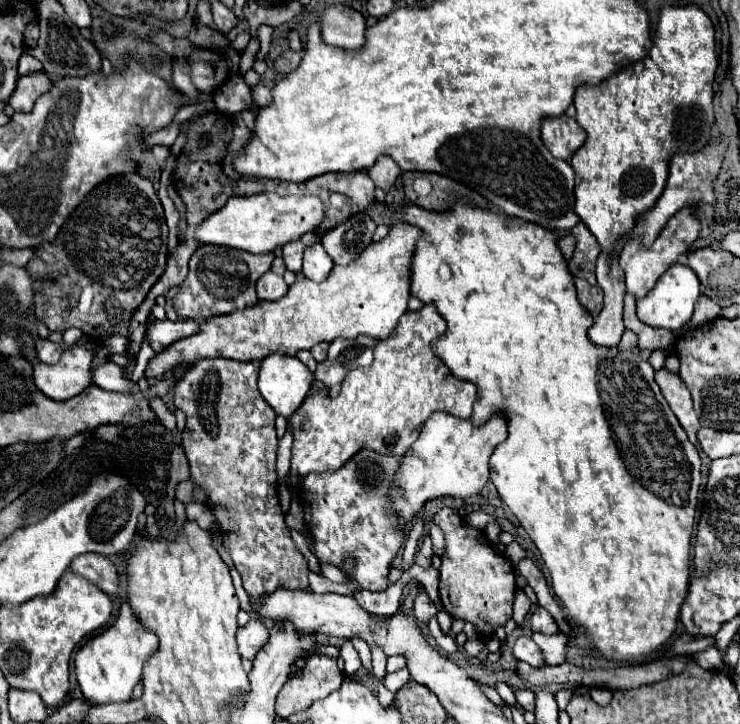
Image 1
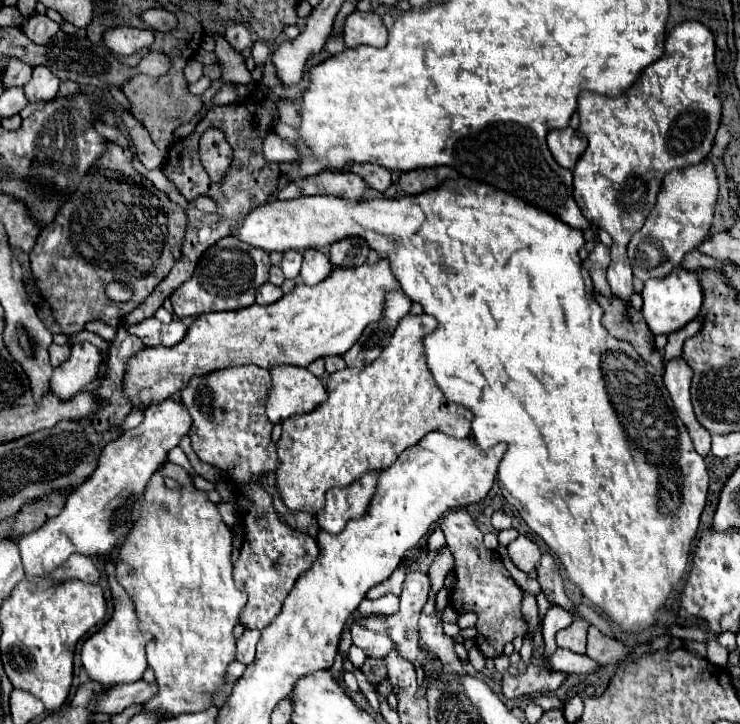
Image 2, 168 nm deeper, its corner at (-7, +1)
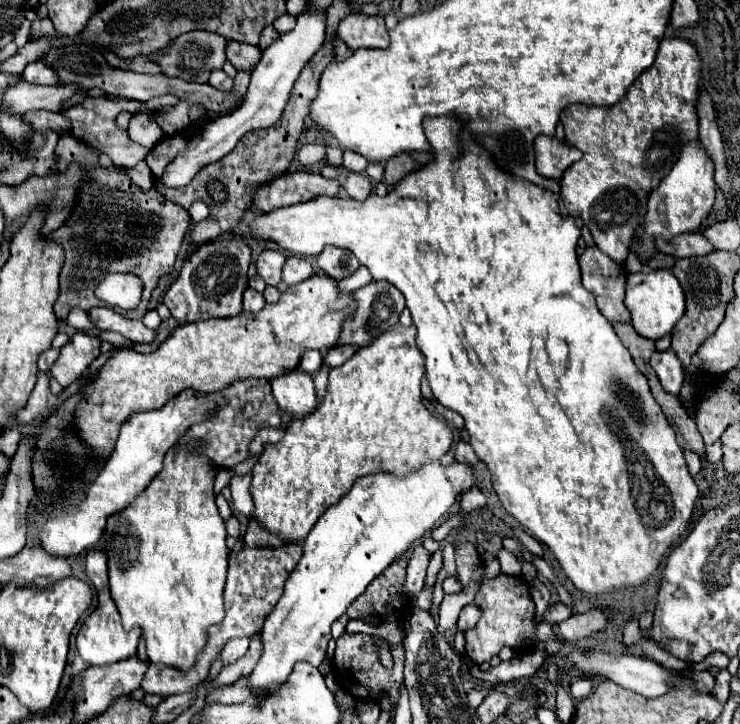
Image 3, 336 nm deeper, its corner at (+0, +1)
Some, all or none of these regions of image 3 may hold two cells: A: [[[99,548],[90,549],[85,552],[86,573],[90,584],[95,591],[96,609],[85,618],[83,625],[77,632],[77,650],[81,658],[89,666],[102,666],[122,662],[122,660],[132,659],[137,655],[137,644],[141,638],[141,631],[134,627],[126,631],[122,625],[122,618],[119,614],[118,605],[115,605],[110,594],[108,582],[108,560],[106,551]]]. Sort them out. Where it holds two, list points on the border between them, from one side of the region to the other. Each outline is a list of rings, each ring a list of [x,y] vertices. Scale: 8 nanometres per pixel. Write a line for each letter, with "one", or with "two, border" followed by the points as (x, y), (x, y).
A: one

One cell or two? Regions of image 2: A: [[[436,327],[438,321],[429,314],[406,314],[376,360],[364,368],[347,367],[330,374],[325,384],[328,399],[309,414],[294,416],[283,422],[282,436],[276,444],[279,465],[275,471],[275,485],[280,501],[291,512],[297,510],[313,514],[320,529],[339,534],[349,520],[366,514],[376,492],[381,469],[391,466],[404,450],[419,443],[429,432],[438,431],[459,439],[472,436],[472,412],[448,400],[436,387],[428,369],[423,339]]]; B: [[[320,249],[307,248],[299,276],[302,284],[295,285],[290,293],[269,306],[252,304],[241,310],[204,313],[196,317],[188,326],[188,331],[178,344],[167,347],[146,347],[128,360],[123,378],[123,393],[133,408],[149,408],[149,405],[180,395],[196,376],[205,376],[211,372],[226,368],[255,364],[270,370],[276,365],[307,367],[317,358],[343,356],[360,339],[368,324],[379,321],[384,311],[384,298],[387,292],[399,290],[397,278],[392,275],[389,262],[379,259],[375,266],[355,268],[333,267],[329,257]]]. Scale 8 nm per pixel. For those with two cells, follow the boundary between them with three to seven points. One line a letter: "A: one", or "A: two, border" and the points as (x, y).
A: two, border (379, 471), (368, 471), (348, 485), (333, 487), (325, 495), (324, 505), (314, 514)
B: two, border (333, 267), (319, 282), (313, 285), (302, 283)

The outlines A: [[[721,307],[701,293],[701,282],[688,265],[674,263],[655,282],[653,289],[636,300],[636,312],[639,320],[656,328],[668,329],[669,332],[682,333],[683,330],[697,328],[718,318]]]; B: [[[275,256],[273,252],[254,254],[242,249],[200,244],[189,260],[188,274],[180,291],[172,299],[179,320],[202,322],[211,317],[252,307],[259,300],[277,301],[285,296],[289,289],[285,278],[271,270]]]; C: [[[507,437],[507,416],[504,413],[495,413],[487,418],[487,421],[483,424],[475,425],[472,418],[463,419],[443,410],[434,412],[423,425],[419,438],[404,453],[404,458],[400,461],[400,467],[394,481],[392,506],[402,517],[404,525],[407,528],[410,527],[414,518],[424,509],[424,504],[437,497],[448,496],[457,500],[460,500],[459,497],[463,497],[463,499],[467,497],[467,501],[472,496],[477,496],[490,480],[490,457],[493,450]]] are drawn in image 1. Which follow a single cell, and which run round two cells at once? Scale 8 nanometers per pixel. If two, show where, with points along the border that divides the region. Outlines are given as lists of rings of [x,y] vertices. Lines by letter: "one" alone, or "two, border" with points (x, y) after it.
A: two, border (702, 295), (694, 304), (686, 328)
B: two, border (270, 270), (255, 283), (255, 292), (260, 299)
C: one

